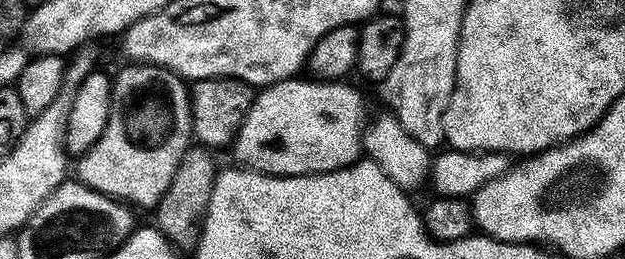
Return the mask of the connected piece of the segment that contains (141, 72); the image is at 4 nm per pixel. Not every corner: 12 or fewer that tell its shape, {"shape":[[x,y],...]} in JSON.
{"shape":[[127,64],[78,181],[154,207],[193,142],[171,70]]}

